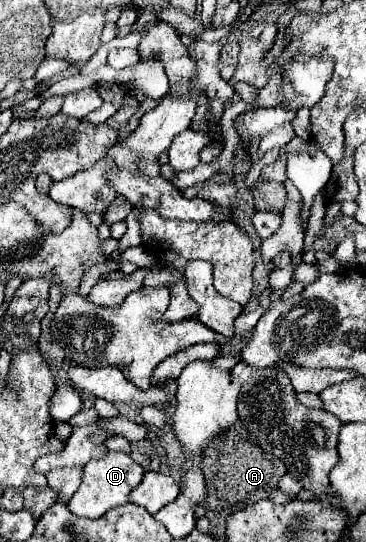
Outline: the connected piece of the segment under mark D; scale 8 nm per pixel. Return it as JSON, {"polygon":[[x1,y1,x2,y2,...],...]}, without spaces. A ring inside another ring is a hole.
{"polygon":[[109,451,103,459,93,459,83,467,83,481,75,491,75,495,71,497,71,501,67,503,67,507,71,509,71,513,79,517,99,519,109,509,127,503,127,495,139,485,141,479,143,479,143,469,139,463,131,459,131,455]]}

